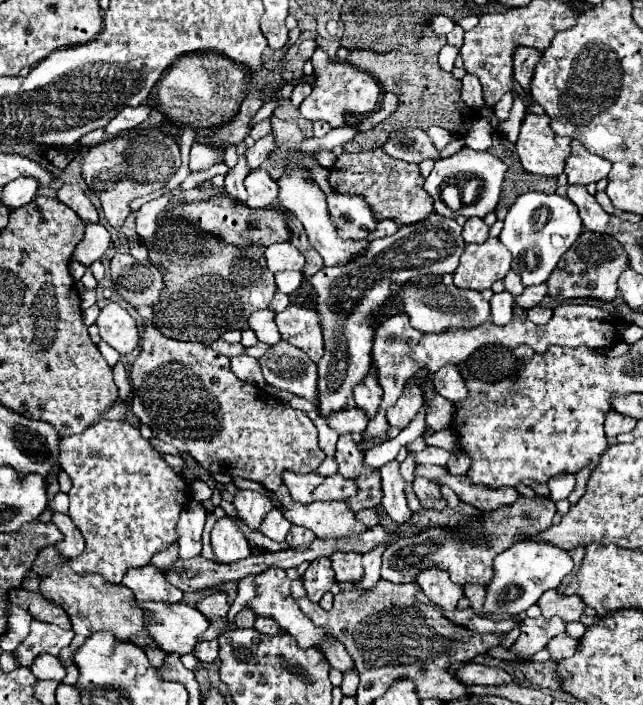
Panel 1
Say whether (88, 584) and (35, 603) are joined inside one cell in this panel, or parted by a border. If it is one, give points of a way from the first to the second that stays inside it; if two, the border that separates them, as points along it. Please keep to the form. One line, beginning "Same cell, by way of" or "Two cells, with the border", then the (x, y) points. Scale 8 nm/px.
Two cells, with the border (39, 591), (44, 596), (44, 599), (59, 605), (65, 611), (65, 614), (68, 614), (72, 624), (71, 630)

